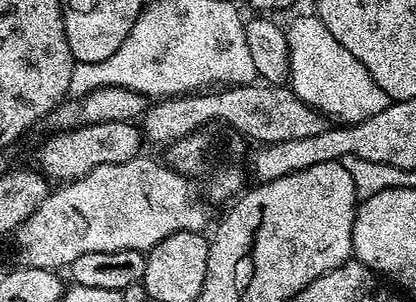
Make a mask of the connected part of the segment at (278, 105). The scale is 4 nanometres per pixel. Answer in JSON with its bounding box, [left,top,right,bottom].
[142,82,330,146]

